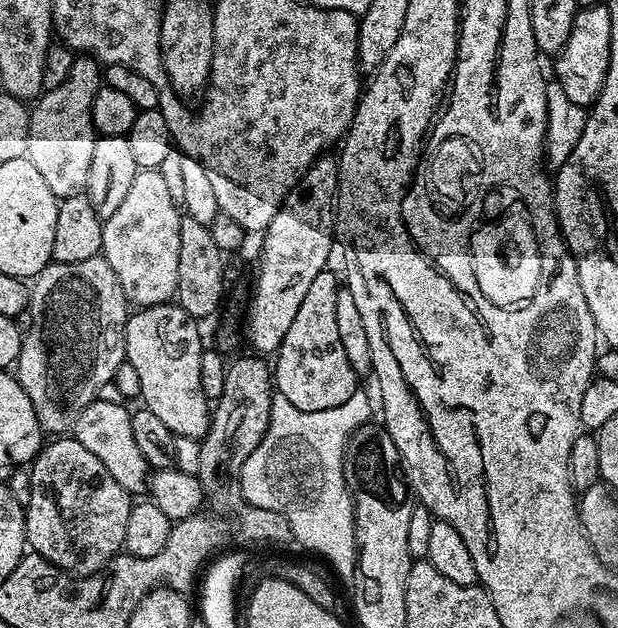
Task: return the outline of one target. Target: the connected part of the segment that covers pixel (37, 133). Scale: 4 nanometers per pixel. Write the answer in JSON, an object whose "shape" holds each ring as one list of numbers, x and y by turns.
{"shape":[[89,56,75,57,68,72,68,80,56,88,46,90,30,110,26,157,36,164,40,176,44,176,48,188,59,200,79,193,88,180,88,164,92,164,92,148,96,137,92,124,92,100,103,82,99,63,95,59]]}

